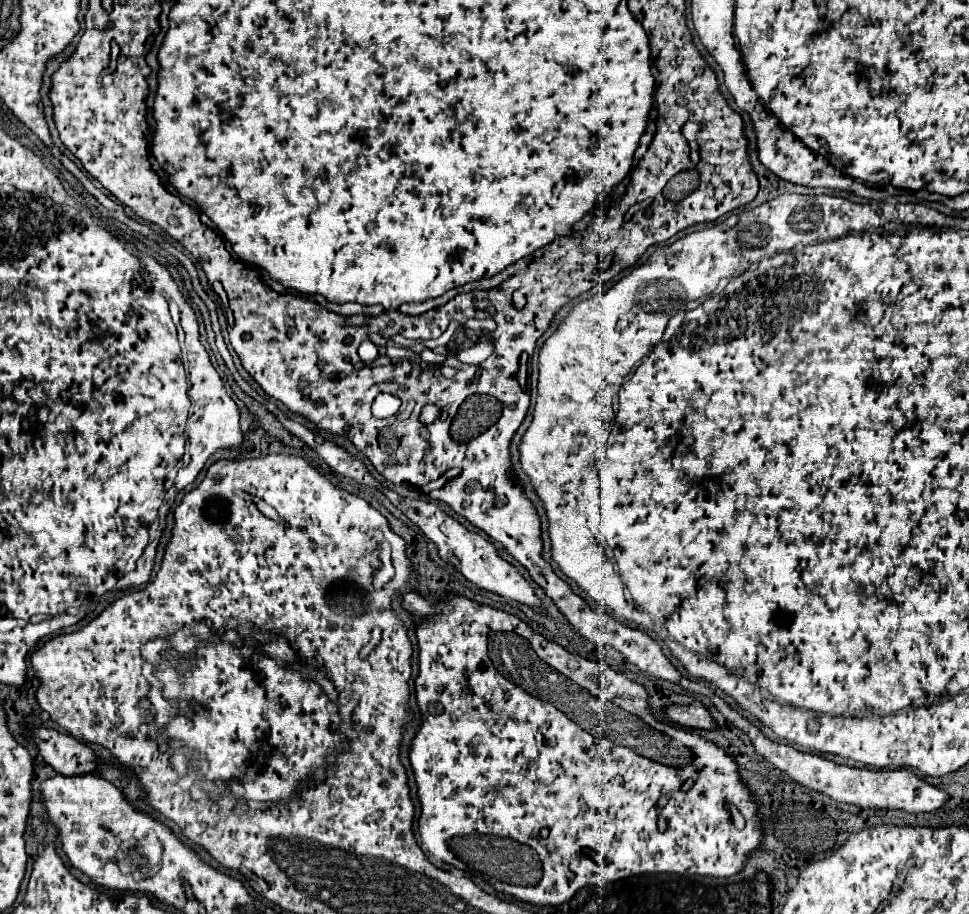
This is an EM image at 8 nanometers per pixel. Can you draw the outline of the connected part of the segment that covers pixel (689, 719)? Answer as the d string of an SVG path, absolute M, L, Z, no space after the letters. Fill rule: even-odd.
M695 700L689 706L667 706L667 716L671 722L689 726L689 728L701 728L701 730L715 730L717 724L711 718L709 710L703 706L701 700Z

